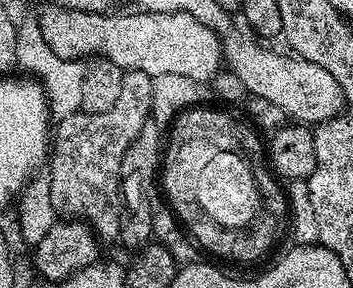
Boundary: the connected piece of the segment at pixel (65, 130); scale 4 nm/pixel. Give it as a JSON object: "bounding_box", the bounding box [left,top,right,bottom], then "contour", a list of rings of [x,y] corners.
{"bounding_box":[48,71,153,241],"contour":[[[127,71],[124,74],[124,85],[120,85],[120,97],[116,105],[108,109],[108,113],[88,113],[79,110],[70,117],[57,120],[52,131],[52,154],[48,159],[48,178],[50,180],[50,196],[54,210],[59,216],[73,217],[78,221],[90,224],[99,240],[112,241],[118,239],[120,233],[120,217],[122,216],[122,174],[120,165],[124,161],[124,153],[140,137],[140,129],[151,122],[153,112],[153,78],[148,73]]]}

